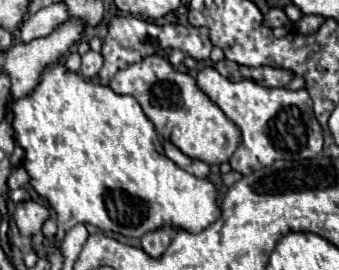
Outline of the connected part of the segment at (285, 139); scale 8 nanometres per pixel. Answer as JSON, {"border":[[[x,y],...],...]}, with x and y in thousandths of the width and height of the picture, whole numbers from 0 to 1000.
{"border":[[[605,244],[587,259],[581,319],[711,481],[717,526],[676,600],[687,630],[740,644],[782,615],[799,615],[811,593],[906,593],[929,585],[947,563],[953,489],[935,437],[923,430],[923,378],[906,333],[864,341],[847,326],[782,326],[746,296],[681,304],[628,244]]]}

